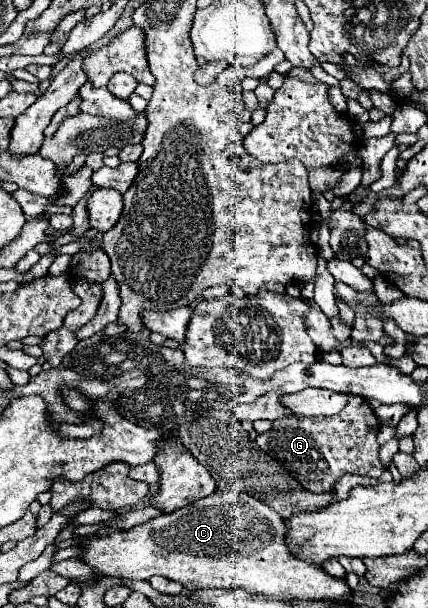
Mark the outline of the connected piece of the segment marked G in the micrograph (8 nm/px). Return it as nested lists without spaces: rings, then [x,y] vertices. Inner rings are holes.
[[[352,396],[344,412],[336,416],[288,416],[278,418],[272,428],[256,438],[256,444],[274,460],[278,460],[306,490],[332,492],[336,480],[344,474],[360,474],[380,478],[384,466],[380,462],[380,444],[376,434],[380,420],[374,416],[368,400]]]

